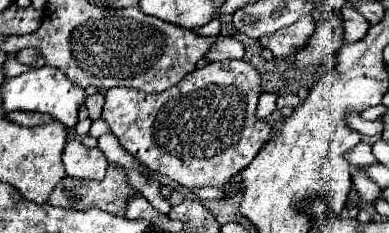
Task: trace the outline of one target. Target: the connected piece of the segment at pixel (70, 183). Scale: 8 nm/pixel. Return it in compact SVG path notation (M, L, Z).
M108 165L106 177L102 181L64 177L48 197L48 203L64 209L98 207L114 215L124 215L126 201L134 193L136 191L132 191L130 185L126 183L126 173L122 173L122 167Z

